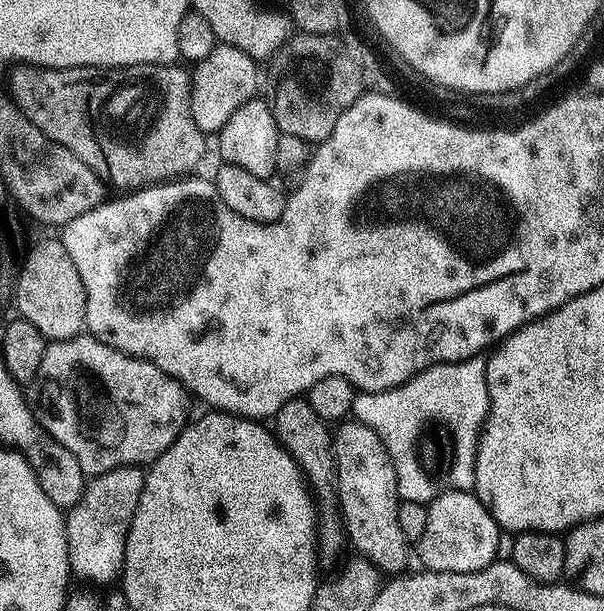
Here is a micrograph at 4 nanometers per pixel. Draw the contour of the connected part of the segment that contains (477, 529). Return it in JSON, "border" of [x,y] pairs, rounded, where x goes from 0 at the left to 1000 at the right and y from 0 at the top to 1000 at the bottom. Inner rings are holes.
{"border":[[[735,800],[724,809],[714,823],[707,825],[709,845],[705,846],[705,866],[700,867],[685,902],[695,907],[695,915],[710,935],[737,935],[738,938],[785,938],[805,925],[821,920],[821,900],[825,899],[825,879],[831,874],[818,853],[818,846],[798,827],[798,820],[783,805]]]}

